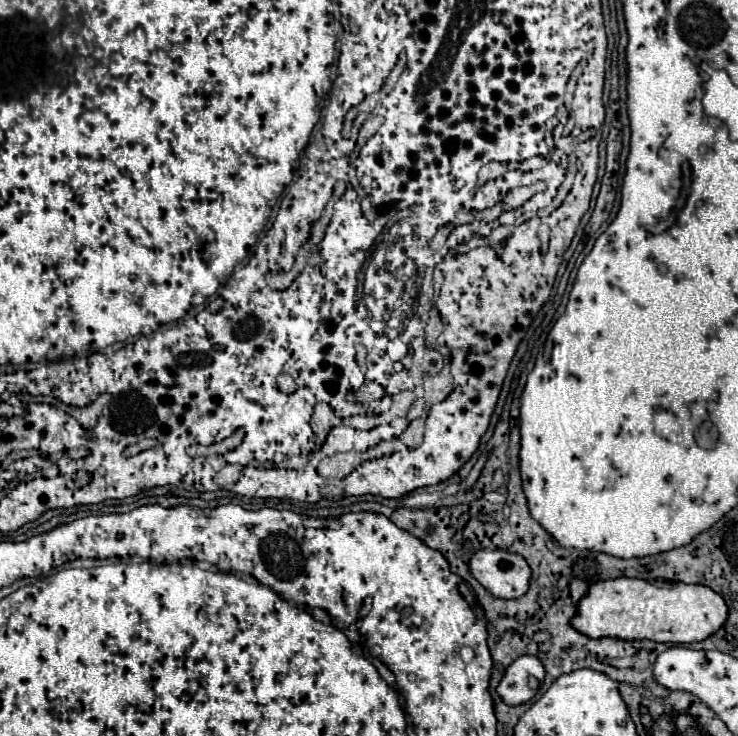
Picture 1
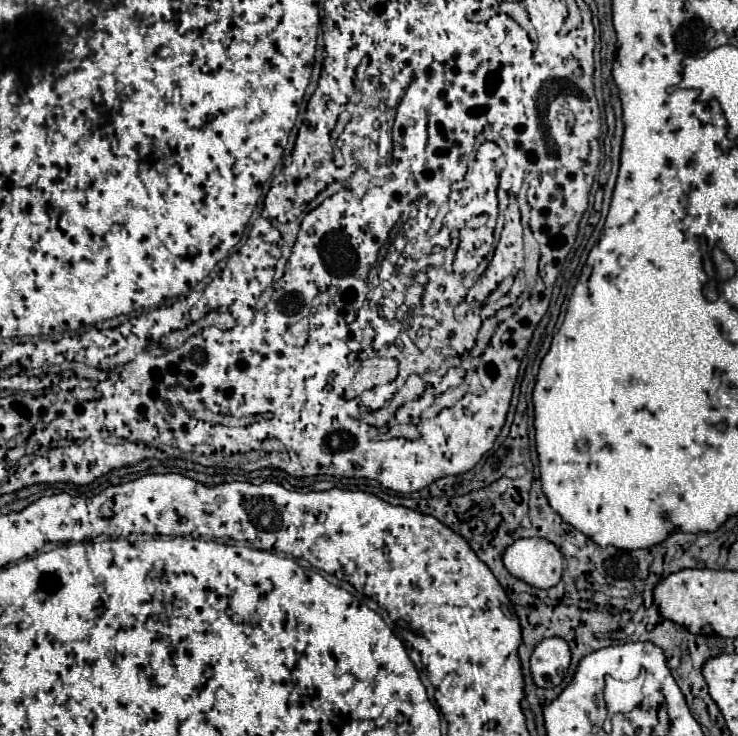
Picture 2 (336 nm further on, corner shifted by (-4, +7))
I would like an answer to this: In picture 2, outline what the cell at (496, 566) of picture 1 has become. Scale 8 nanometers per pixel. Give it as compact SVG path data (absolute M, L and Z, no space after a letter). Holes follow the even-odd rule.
M520 538L506 548L502 562L506 570L534 586L552 588L562 578L562 554L560 550L542 538Z

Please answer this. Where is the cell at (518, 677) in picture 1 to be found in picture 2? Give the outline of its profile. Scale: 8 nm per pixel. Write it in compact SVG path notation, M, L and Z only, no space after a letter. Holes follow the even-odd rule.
M544 638L532 652L530 672L538 688L554 688L566 676L570 648L562 638Z

